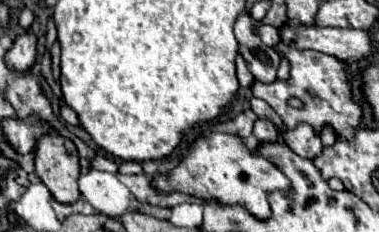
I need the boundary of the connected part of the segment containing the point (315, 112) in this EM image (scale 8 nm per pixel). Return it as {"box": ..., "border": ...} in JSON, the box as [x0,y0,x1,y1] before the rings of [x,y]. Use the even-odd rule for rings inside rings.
{"box":[251,45,363,137],"border":[[[277,45],[277,51],[281,51],[289,63],[291,63],[291,77],[289,81],[277,79],[273,85],[265,83],[253,83],[251,91],[253,97],[259,97],[267,101],[283,119],[287,127],[297,127],[299,123],[309,123],[313,129],[319,133],[325,125],[331,125],[337,133],[337,137],[353,137],[357,131],[357,125],[361,123],[363,117],[363,107],[353,101],[349,81],[345,77],[345,65],[325,53],[313,53],[313,51],[299,51],[299,49],[289,49],[287,45]],[[295,97],[301,101],[301,107],[291,107],[289,99]]]}

